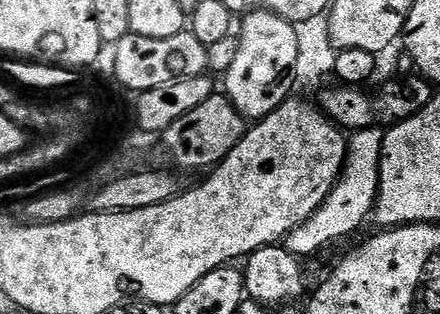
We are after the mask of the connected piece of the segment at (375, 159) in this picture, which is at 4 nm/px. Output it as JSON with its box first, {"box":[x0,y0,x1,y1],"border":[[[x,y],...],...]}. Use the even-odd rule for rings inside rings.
{"box":[283,126,385,257],"border":[[[380,126],[365,127],[362,131],[354,131],[348,136],[345,165],[341,168],[340,179],[323,201],[323,205],[315,209],[312,217],[285,236],[283,246],[286,251],[298,257],[313,255],[316,251],[355,234],[365,222],[370,222],[377,205],[384,140],[385,131]]]}

